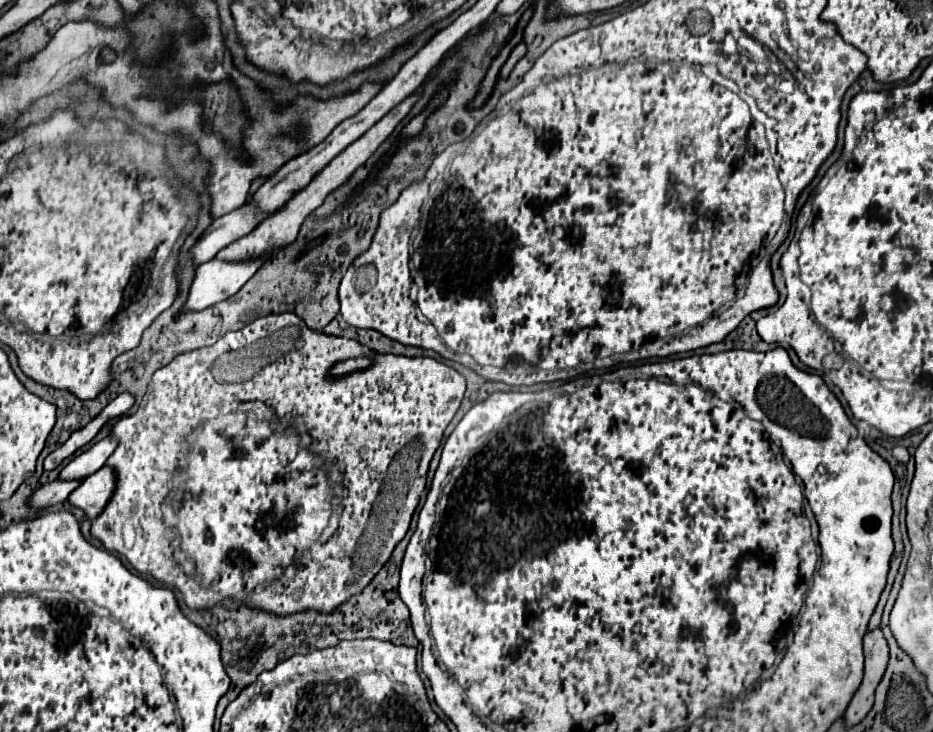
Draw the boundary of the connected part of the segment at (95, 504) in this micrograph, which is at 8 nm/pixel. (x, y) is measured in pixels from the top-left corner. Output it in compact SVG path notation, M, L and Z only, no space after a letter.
M108 465L82 481L82 485L68 497L74 507L80 507L88 519L96 519L116 491L116 471Z

